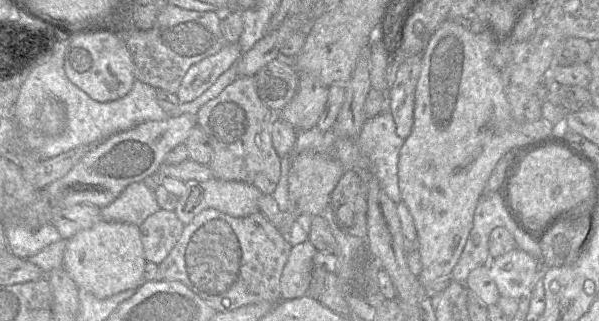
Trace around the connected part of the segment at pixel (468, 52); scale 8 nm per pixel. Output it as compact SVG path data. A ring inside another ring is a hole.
M445 19L432 34L422 56L421 73L415 90L414 123L410 135L404 139L403 146L400 150L398 182L401 198L408 207L417 230L419 241L418 251L422 263L422 271L418 279L423 286L450 278L452 270L463 252L469 233L473 227L474 213L483 196L484 187L501 157L506 153L510 153L514 148L521 148L538 141L558 138L561 135L561 130L564 129L558 128L554 130L553 125L547 123L542 118L533 122L527 120L518 122L512 117L510 104L504 93L500 72L492 64L492 56L495 50L496 42L489 36L487 31L474 33L457 22Z

